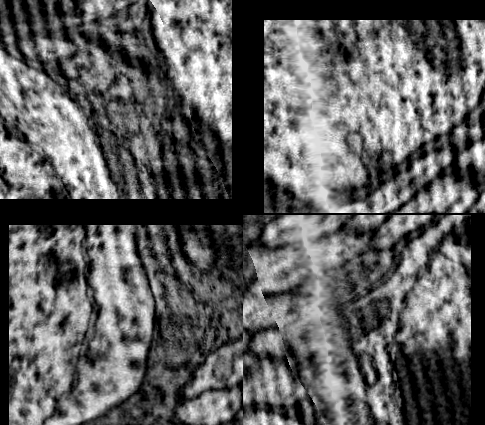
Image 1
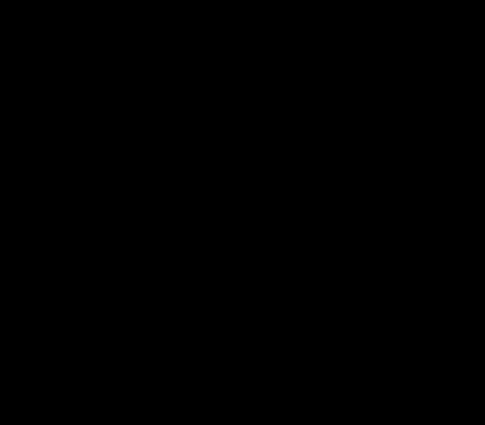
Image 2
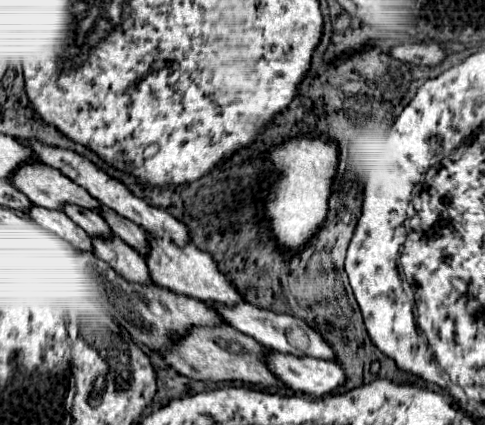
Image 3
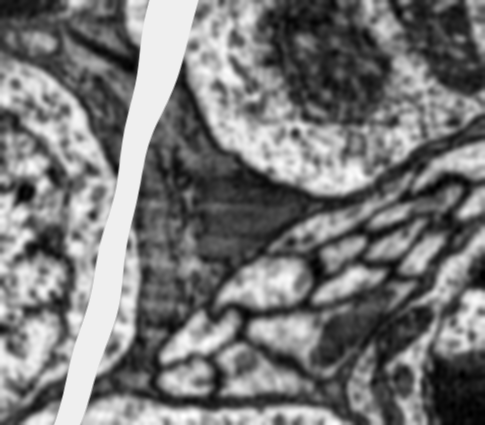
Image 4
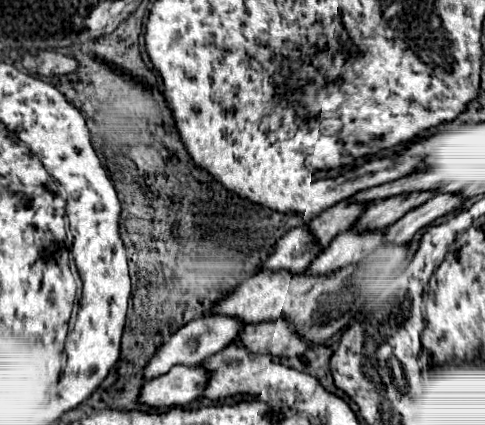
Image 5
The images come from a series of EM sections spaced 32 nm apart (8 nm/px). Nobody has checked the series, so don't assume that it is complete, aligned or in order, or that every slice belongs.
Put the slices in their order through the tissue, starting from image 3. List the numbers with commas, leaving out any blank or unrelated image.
3, 1, 5, 4

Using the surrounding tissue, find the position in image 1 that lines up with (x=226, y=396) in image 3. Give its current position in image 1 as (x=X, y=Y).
(x=269, y=417)

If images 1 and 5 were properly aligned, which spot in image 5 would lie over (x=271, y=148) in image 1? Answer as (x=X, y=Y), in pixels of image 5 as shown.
(x=236, y=159)

